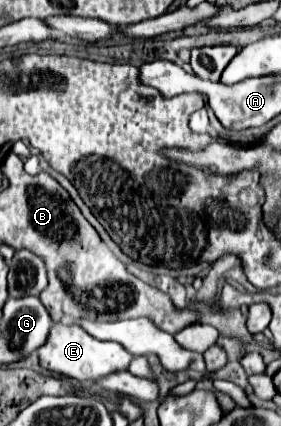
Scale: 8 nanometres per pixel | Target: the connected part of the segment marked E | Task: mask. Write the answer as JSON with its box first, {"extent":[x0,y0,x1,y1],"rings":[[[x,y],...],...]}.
{"extent":[38,319,134,383],"rings":[[[62,319],[56,325],[52,325],[48,341],[38,349],[38,355],[40,355],[42,367],[46,367],[50,371],[58,371],[80,383],[86,383],[90,379],[92,381],[102,379],[110,373],[128,371],[128,367],[134,359],[134,355],[130,355],[126,349],[122,349],[122,345],[118,345],[114,341],[98,341],[92,335],[88,335],[82,327],[72,323],[70,319]]]}

